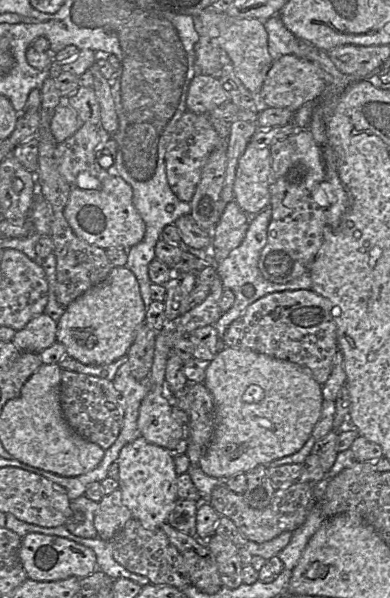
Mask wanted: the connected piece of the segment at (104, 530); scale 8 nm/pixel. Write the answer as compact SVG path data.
M116 489L99 502L94 518L98 537L104 541L111 541L132 518L132 513L122 503L120 489Z

